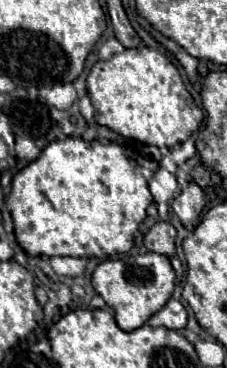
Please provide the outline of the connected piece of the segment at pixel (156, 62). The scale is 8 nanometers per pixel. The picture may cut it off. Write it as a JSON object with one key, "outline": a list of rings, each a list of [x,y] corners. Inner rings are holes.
{"outline":[[[126,49],[106,61],[98,61],[86,81],[94,105],[94,121],[122,137],[156,147],[174,147],[196,133],[204,121],[178,69],[154,49]]]}

